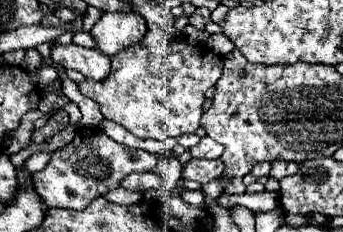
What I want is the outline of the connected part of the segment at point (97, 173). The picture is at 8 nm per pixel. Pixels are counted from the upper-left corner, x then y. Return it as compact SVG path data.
M79 128L75 138L53 152L51 162L37 174L33 174L35 192L49 208L69 208L83 210L87 204L117 188L119 182L131 172L153 172L157 168L159 154L149 154L145 150L127 148L109 136L105 136L99 128Z

